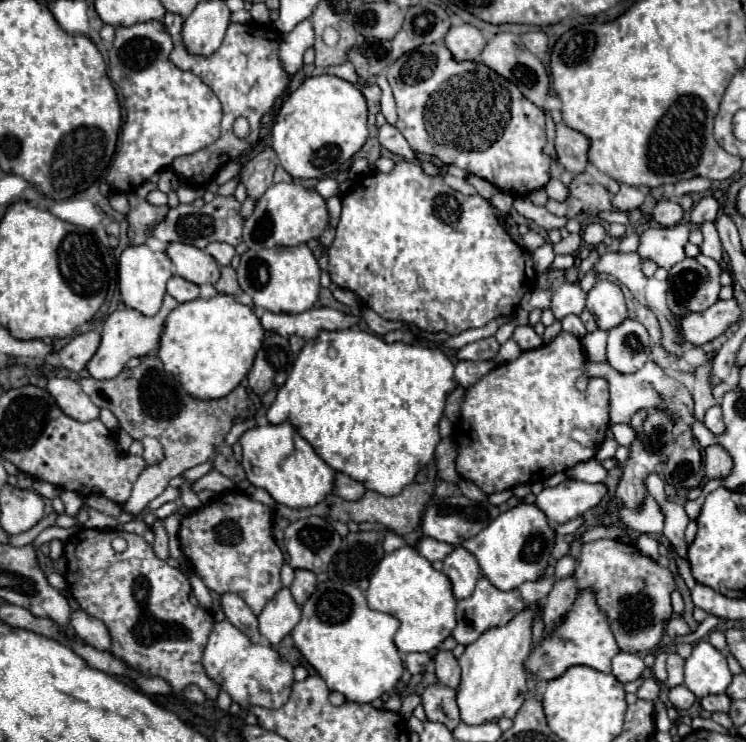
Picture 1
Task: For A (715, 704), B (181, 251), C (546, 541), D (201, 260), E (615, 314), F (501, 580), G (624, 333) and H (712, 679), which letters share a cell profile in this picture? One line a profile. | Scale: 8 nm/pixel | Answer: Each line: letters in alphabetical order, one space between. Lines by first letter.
A
B D
C F
E
G
H

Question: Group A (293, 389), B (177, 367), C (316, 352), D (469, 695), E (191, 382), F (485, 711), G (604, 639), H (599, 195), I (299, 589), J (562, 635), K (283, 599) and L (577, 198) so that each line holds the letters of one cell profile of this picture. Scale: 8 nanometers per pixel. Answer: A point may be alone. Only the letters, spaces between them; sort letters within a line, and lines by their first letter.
A C
B E
D F
G J
H L
I
K

